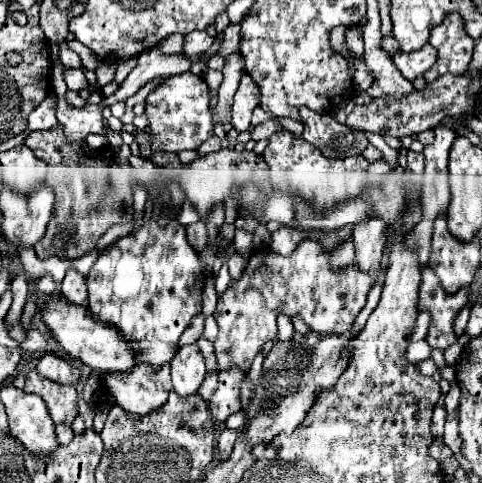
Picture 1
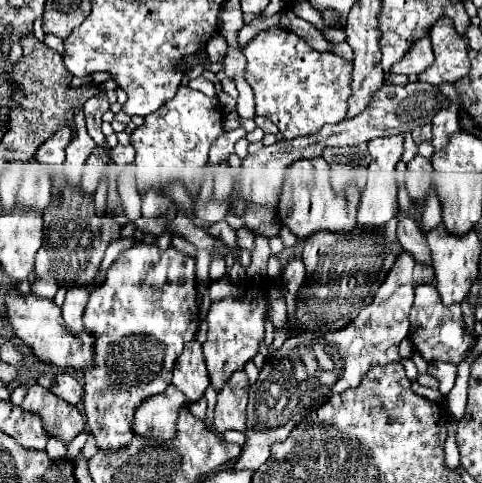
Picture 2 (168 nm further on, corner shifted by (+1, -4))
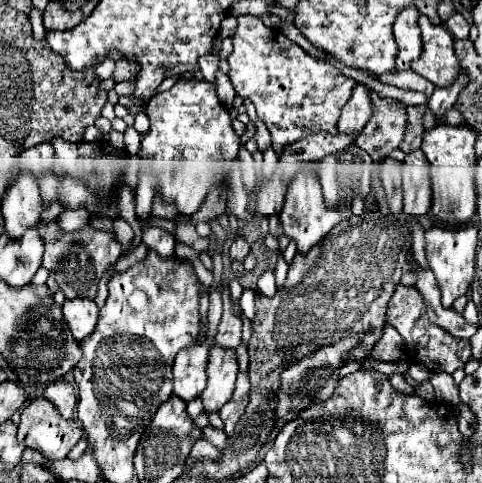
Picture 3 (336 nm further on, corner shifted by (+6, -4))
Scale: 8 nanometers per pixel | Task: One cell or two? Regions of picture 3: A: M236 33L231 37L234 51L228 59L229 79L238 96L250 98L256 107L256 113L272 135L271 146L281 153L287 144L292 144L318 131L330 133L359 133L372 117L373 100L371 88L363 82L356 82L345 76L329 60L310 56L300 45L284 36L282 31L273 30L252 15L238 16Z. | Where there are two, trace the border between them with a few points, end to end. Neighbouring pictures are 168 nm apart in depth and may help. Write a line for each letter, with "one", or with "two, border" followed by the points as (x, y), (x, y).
A: two, border (356, 82), (352, 86), (348, 99), (341, 108), (336, 122), (337, 131)

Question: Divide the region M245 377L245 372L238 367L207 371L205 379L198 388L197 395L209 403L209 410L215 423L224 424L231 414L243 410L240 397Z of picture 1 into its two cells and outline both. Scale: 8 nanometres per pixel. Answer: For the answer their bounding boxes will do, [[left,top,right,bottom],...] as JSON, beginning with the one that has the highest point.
[[209,367,245,424],[197,371,218,403]]

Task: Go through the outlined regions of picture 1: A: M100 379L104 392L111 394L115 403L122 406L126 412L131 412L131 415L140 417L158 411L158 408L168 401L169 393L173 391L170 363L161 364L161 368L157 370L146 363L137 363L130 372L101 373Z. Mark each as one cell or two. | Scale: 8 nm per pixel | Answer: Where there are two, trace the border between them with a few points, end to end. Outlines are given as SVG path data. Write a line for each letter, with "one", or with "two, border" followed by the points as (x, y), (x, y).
A: one

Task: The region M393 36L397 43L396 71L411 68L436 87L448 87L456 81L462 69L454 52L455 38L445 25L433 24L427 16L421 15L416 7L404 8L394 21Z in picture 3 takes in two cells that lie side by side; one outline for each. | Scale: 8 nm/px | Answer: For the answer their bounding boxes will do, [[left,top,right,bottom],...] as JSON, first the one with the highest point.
[[393,7,422,71],[411,15,462,87]]

